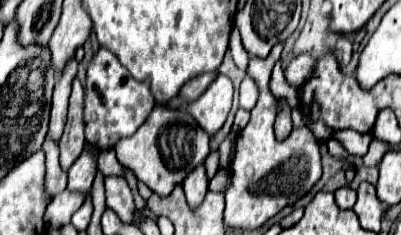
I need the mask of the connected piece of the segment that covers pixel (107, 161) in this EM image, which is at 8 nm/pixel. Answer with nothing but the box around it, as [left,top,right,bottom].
[98,149,124,177]

